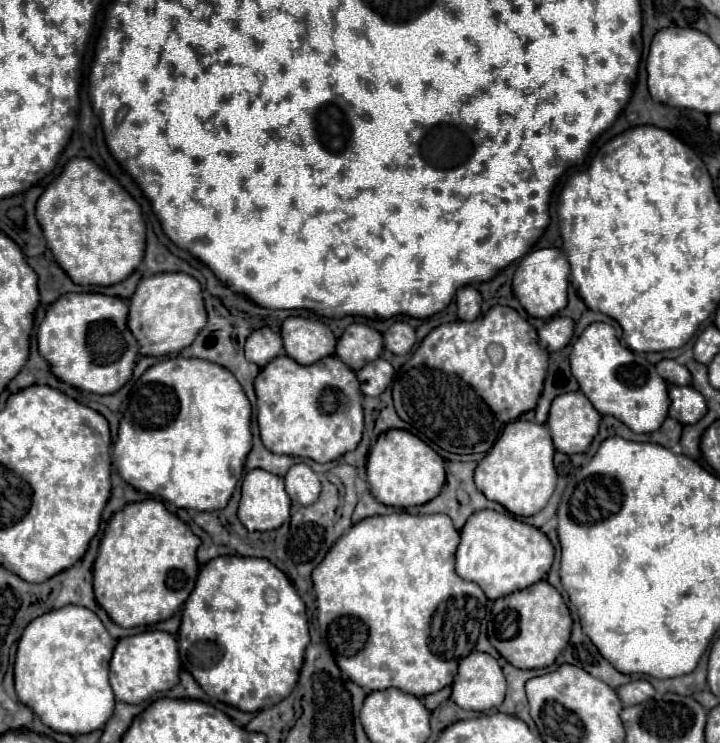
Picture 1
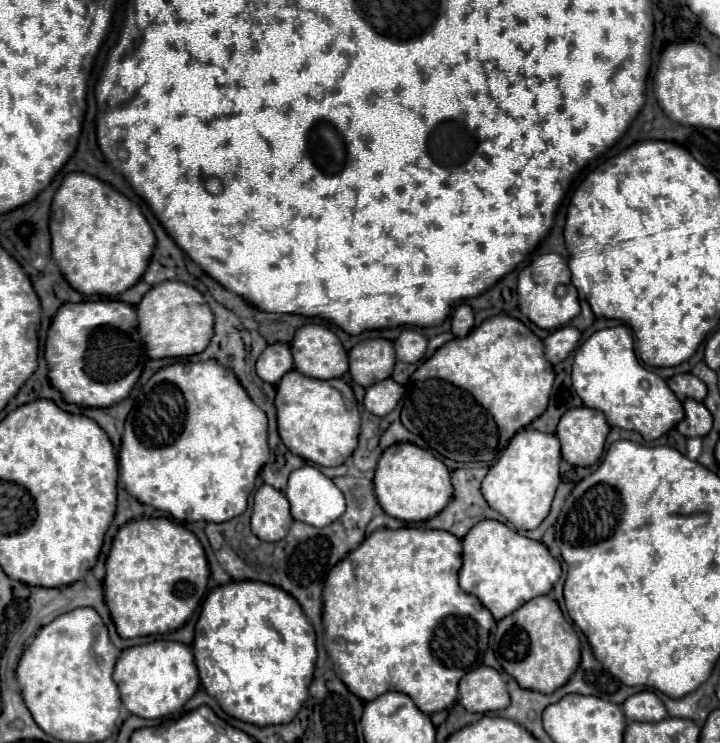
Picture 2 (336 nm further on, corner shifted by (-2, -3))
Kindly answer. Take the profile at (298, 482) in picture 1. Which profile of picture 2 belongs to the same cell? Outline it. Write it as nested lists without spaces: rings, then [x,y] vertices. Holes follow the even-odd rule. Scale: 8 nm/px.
[[[302,466],[290,474],[288,488],[286,488],[286,498],[290,502],[290,514],[294,520],[300,520],[304,524],[310,524],[314,528],[324,528],[336,522],[344,512],[346,512],[346,500],[342,490],[326,478],[316,466]]]

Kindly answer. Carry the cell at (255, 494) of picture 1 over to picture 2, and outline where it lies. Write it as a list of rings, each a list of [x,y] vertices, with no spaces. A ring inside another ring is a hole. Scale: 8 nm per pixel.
[[[268,484],[260,486],[254,496],[252,533],[260,540],[278,542],[288,534],[292,522],[286,496]]]

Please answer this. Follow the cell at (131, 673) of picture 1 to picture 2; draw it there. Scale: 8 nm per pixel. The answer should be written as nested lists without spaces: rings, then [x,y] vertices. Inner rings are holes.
[[[156,640],[150,644],[122,650],[114,668],[114,682],[120,690],[126,710],[148,720],[180,712],[182,706],[200,688],[192,648],[170,640]]]

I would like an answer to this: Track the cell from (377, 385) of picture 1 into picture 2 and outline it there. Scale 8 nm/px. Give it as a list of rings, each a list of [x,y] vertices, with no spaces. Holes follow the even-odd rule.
[[[386,378],[386,380],[366,388],[364,408],[370,414],[386,416],[396,408],[396,404],[402,398],[402,394],[404,394],[404,388],[400,384],[396,384],[392,378]]]

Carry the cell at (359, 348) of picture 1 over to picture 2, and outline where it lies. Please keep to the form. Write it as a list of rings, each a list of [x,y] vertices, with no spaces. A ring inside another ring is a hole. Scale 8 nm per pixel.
[[[374,338],[358,342],[350,350],[350,374],[352,380],[364,388],[376,384],[378,380],[386,380],[392,374],[396,356],[390,340]]]

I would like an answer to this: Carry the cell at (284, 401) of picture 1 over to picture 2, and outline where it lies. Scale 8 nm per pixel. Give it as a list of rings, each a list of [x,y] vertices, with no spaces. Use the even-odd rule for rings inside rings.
[[[296,370],[286,372],[276,388],[278,434],[290,452],[320,466],[340,466],[354,452],[360,436],[360,412],[352,388],[342,380],[316,380]]]

